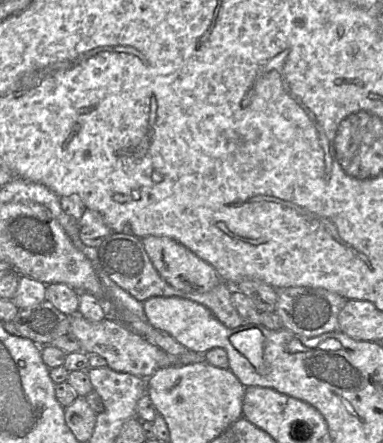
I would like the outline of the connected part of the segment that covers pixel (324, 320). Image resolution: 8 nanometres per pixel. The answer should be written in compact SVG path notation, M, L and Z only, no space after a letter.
M288 287L276 289L276 292L275 312L283 328L308 338L338 331L338 315L348 299L321 288Z

